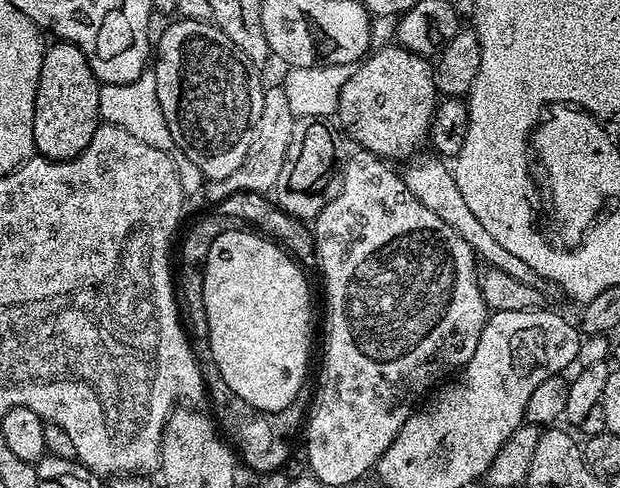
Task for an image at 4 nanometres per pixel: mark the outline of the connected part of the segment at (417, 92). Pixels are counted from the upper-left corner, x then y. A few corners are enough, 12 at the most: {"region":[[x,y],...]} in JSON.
{"region":[[390,44],[339,92],[360,149],[394,160],[426,145],[434,63]]}

